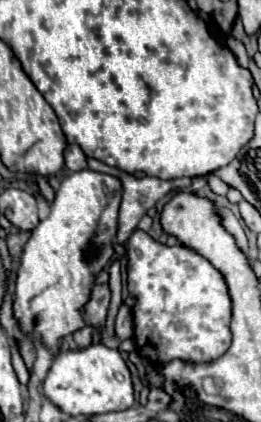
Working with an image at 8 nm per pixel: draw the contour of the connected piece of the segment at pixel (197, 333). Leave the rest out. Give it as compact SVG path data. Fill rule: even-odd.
M136 230L128 240L128 292L134 298L134 346L152 364L170 360L212 362L220 358L232 340L232 300L228 284L204 256L186 248L166 246Z

